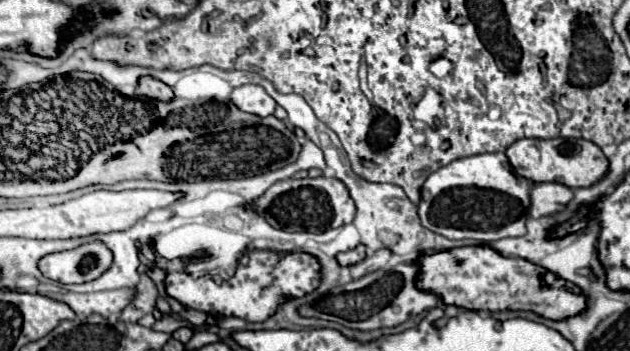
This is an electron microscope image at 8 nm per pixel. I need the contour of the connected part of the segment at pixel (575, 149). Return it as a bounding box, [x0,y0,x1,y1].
[505,138,607,188]

